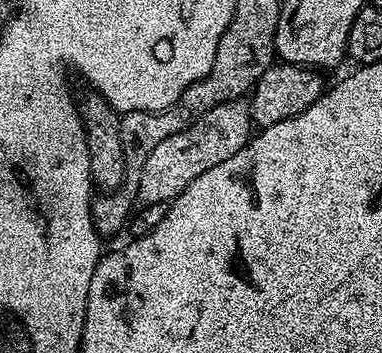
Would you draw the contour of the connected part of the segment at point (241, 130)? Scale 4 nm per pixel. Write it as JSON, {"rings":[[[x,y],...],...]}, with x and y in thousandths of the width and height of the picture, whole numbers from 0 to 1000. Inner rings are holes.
{"rings":[[[647,278],[560,297],[560,309],[529,320],[529,331],[518,331],[487,365],[455,371],[445,388],[398,414],[366,482],[366,521],[353,561],[377,581],[448,575],[471,555],[476,535],[487,535],[487,524],[497,524],[497,513],[508,513],[508,501],[529,501],[529,490],[539,479],[560,479],[571,456],[613,445],[613,433],[641,416],[662,380],[660,309]]]}

